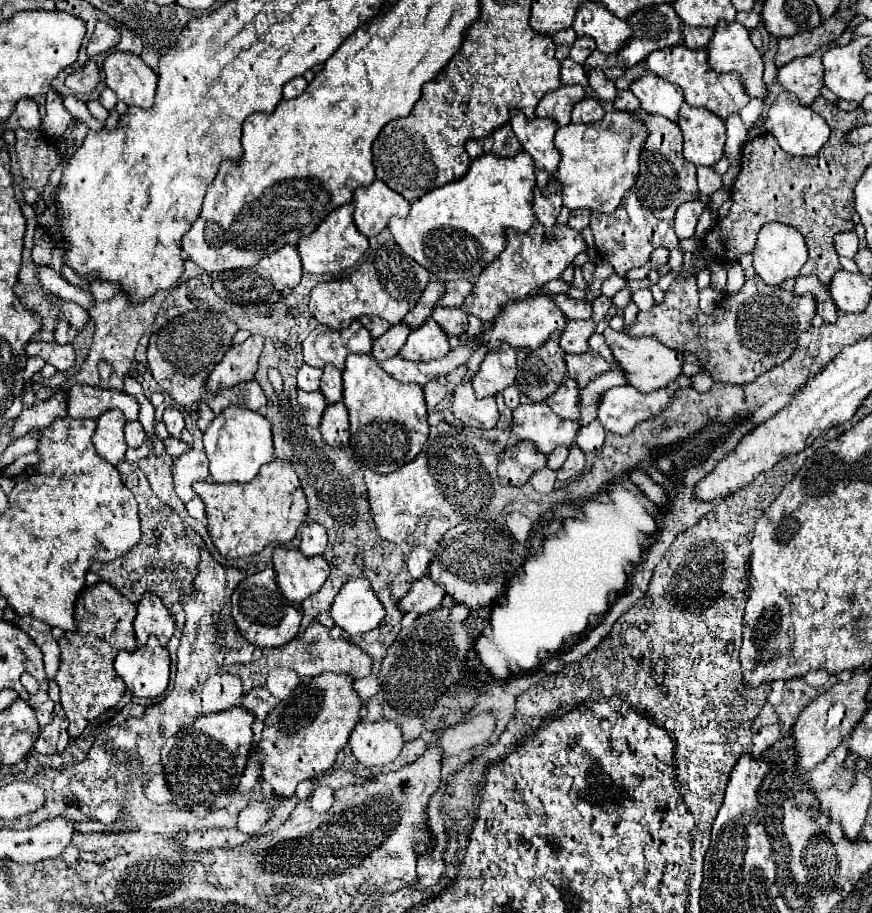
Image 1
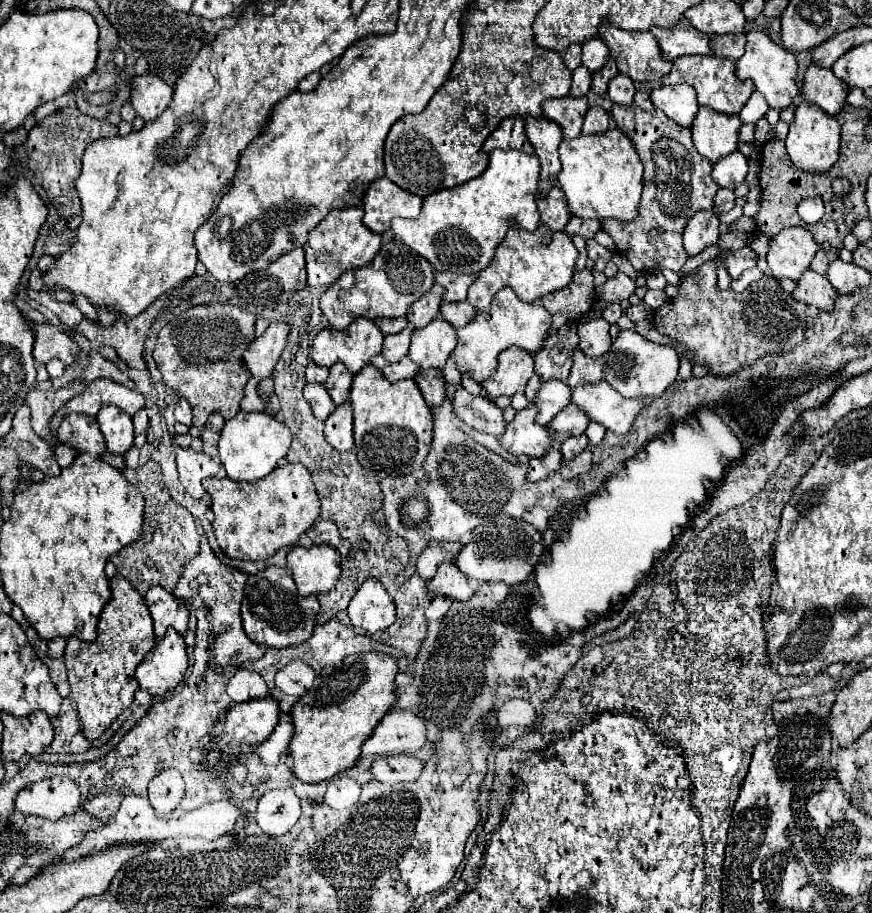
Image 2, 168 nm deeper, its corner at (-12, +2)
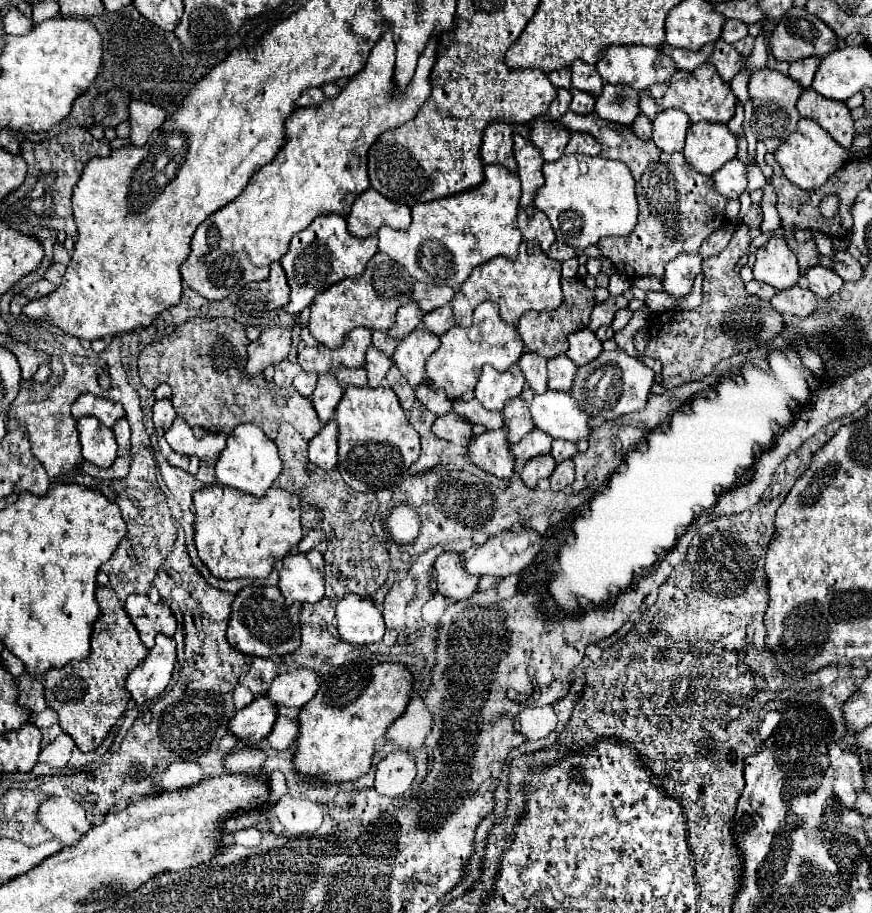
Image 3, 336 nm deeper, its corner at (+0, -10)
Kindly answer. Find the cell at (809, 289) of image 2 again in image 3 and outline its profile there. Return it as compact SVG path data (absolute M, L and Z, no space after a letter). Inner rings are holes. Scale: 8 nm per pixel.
M789 287L777 291L771 299L771 305L779 313L791 313L797 317L807 317L817 309L817 297L807 287Z

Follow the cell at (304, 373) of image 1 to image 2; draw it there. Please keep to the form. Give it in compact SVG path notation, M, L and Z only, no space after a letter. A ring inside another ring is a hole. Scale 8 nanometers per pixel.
M309 363L309 367L307 367L307 381L309 383L321 383L323 385L327 381L327 377L329 377L327 367L319 367L315 363Z

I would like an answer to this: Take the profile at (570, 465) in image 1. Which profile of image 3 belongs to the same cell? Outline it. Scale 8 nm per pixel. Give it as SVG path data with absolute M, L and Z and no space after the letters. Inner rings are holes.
M563 461L555 467L555 471L551 473L549 477L549 483L551 483L551 491L561 491L565 489L567 485L573 483L573 461Z

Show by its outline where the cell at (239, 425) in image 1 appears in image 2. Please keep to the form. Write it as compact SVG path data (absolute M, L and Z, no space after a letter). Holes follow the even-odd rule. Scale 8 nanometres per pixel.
M239 411L233 419L225 421L219 439L219 457L229 479L257 481L277 467L277 463L287 455L289 445L291 445L291 431L285 423L277 421L273 415L265 411L263 413Z

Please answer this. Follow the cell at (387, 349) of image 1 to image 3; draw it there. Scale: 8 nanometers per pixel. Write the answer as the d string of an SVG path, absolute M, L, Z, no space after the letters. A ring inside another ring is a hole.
M369 347L367 353L365 353L365 371L367 371L367 381L369 381L369 387L379 387L381 379L385 377L385 373L389 371L391 367L391 359L387 355L383 355L379 349L375 347Z

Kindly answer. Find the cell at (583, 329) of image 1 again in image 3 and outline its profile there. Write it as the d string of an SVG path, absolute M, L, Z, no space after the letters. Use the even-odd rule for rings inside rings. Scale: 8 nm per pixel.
M581 329L569 335L569 351L567 357L577 365L587 365L589 361L593 361L599 353L601 353L601 341L597 339L597 335L591 329Z

